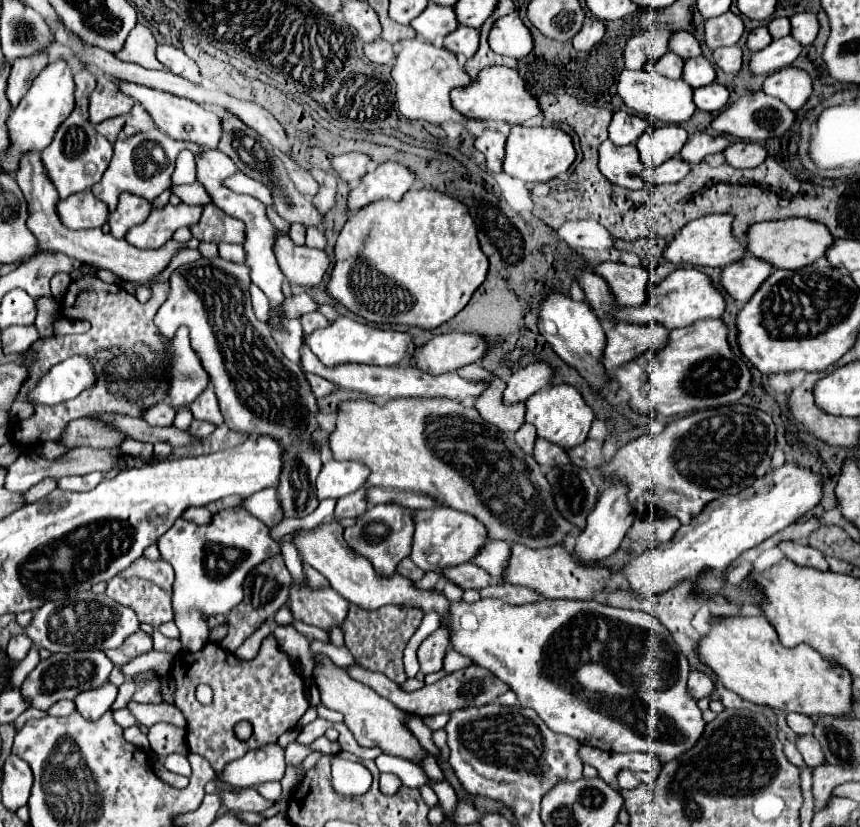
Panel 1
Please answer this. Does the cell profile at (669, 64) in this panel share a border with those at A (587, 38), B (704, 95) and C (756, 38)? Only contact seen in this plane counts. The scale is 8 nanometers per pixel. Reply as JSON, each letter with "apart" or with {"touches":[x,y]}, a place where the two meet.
{"A":"apart","B":"apart","C":"apart"}

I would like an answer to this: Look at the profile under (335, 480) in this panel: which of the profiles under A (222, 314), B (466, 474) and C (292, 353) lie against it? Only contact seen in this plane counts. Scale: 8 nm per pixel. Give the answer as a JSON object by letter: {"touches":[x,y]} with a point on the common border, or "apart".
{"A":{"touches":[315,483]},"B":{"touches":[359,462]},"C":"apart"}

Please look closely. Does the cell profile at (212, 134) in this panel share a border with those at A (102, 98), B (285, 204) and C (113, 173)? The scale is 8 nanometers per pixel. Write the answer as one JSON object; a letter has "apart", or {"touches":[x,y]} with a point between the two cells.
{"A":{"touches":[123,92]},"B":{"touches":[220,125]},"C":{"touches":[170,136]}}

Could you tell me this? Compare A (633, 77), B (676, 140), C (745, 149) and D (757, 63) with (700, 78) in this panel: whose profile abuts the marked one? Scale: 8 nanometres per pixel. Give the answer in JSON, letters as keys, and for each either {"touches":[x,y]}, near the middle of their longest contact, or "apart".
{"A":{"touches":[687,83]},"B":"apart","C":"apart","D":"apart"}

